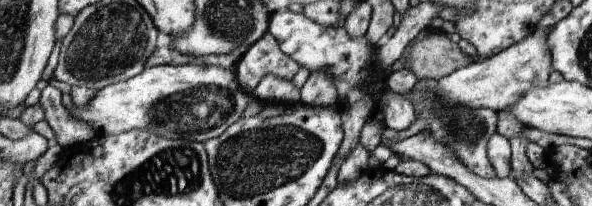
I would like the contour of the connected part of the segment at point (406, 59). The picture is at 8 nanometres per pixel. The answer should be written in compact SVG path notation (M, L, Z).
M435 30L409 48L397 65L414 72L419 80L439 79L476 61L472 55L462 52L460 44L453 42L448 34Z

